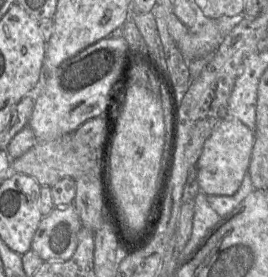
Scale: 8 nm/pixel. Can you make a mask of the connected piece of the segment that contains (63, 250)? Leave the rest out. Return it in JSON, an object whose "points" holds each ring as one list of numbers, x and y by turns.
{"points":[[73,204,54,207,41,219,31,249,43,261,66,261,76,250,81,227,80,217]]}

